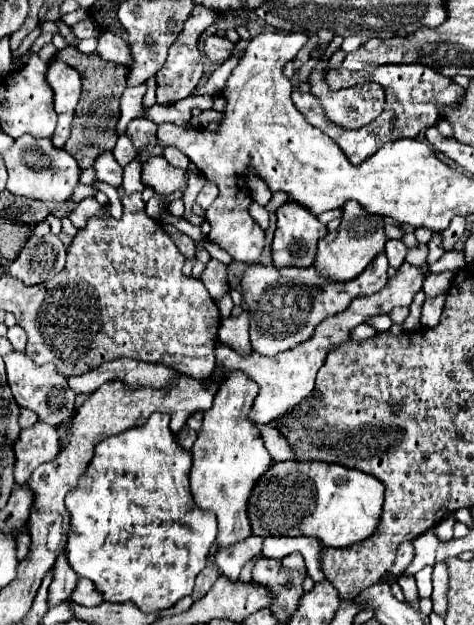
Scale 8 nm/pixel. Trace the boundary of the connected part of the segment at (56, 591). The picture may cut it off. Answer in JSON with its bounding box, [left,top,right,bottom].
[48,551,78,607]

